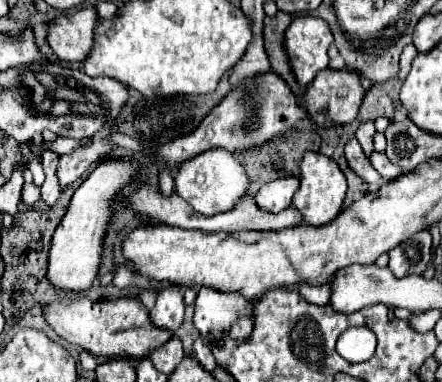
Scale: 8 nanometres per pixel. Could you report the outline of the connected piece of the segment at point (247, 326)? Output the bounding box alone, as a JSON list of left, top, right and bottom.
[230,318,252,340]

